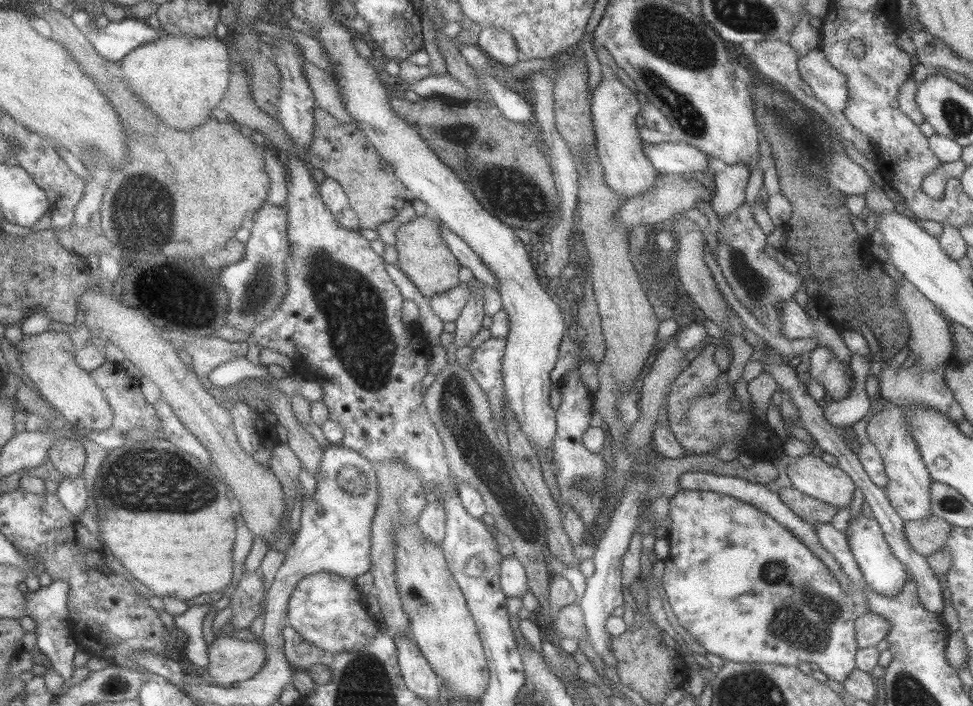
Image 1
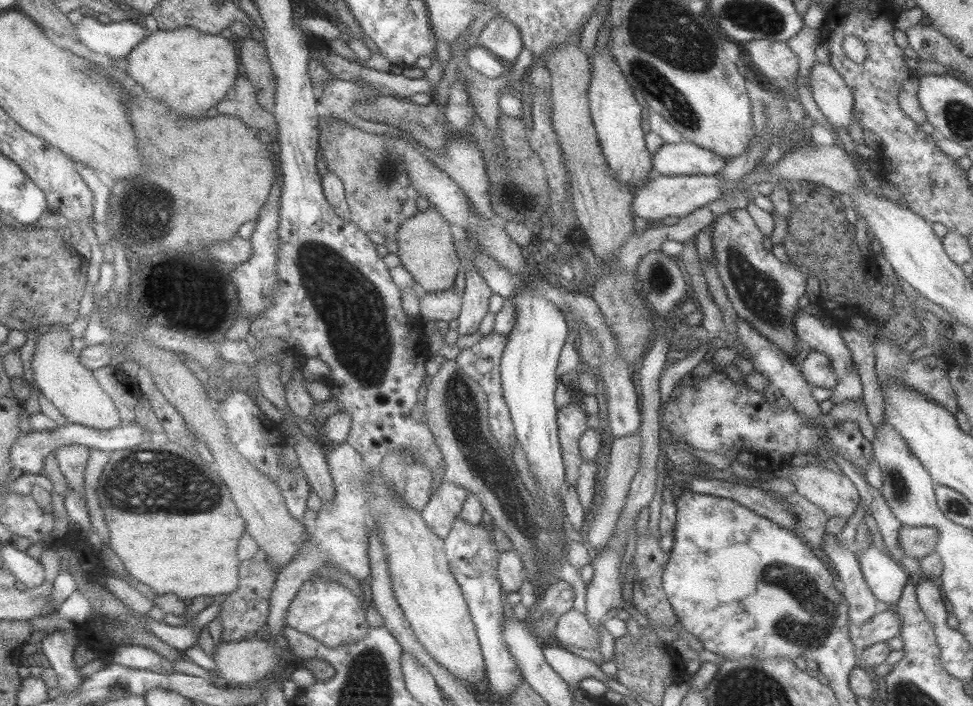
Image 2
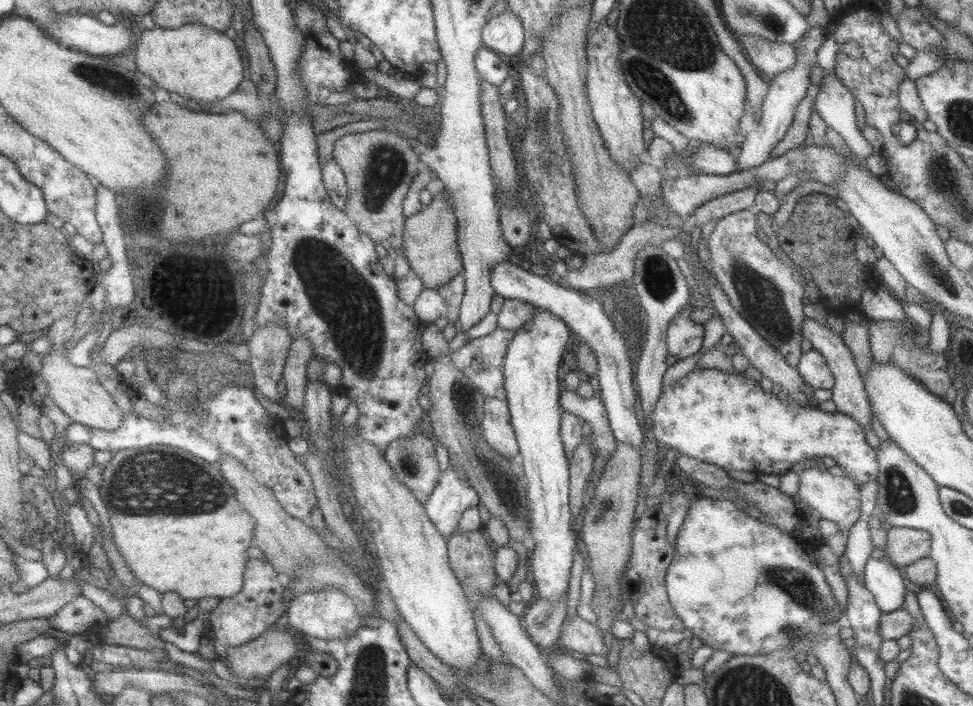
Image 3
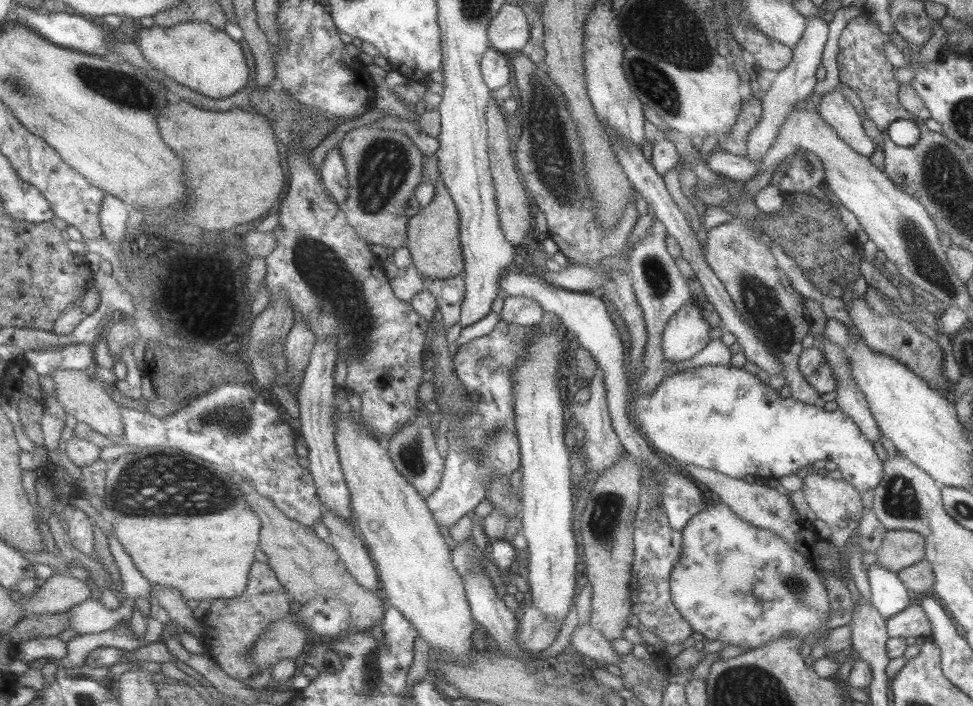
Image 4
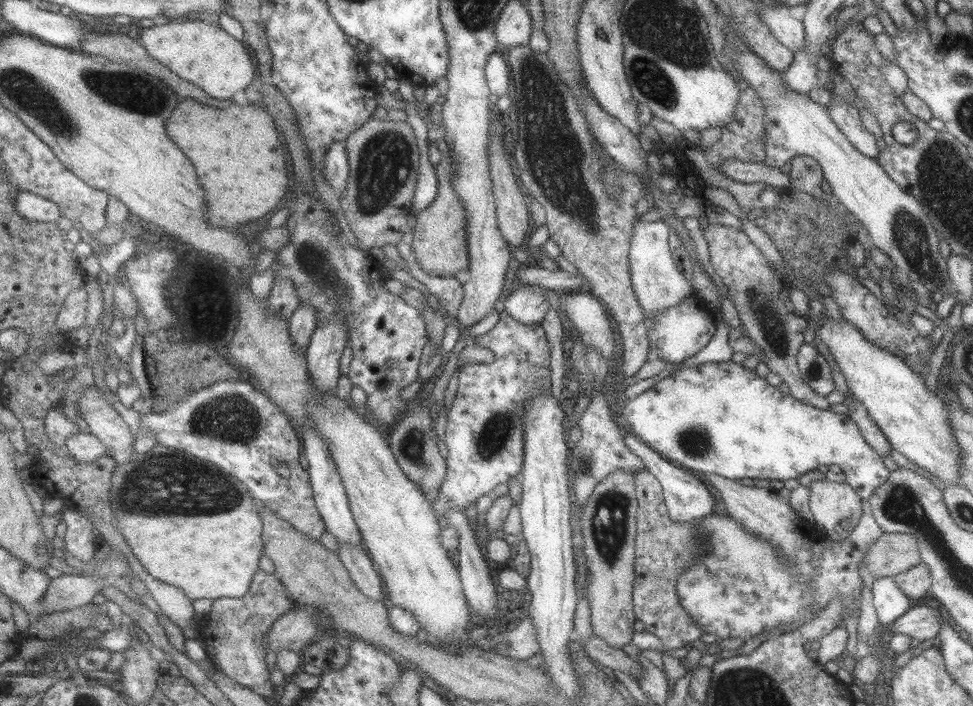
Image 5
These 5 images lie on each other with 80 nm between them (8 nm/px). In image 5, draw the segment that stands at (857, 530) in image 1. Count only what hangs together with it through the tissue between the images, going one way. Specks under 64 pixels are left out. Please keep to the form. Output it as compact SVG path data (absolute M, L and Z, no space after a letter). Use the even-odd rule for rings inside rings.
M883 575L873 578L870 591L878 622L886 628L912 605L911 598L903 594L894 577Z

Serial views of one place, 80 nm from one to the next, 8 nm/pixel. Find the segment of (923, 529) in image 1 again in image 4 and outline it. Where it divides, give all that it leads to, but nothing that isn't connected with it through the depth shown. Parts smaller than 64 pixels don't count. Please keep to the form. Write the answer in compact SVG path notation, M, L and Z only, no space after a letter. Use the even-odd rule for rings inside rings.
M886 530L885 537L875 552L875 565L897 572L924 559L921 534L909 530Z

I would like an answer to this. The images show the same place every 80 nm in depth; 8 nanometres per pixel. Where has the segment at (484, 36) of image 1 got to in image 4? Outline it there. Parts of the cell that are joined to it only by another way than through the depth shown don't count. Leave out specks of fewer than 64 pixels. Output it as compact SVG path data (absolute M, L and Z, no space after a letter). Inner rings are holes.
M504 3L487 25L488 46L499 53L517 54L529 44L530 25L521 7Z

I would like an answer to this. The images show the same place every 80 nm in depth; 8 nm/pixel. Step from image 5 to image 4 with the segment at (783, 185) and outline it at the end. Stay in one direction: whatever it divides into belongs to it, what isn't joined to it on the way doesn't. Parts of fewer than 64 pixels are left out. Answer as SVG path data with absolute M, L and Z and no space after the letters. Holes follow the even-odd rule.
M715 149L706 155L704 163L707 168L711 169L711 172L716 172L721 177L742 180L743 182L756 174L758 169L757 163L749 162L744 156Z

